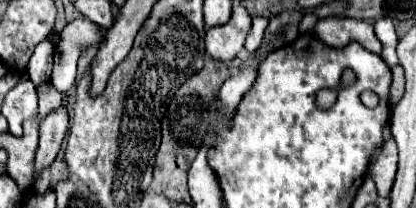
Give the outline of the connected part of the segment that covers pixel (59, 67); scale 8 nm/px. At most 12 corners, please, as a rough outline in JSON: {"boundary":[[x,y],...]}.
{"boundary":[[77,19],[59,33],[51,85],[65,93],[75,85],[77,59],[103,31]]}

